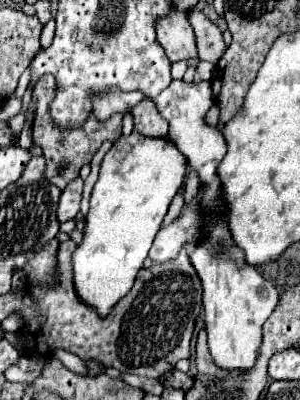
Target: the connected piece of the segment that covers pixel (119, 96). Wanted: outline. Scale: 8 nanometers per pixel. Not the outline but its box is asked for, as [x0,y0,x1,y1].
[93,89,143,121]

